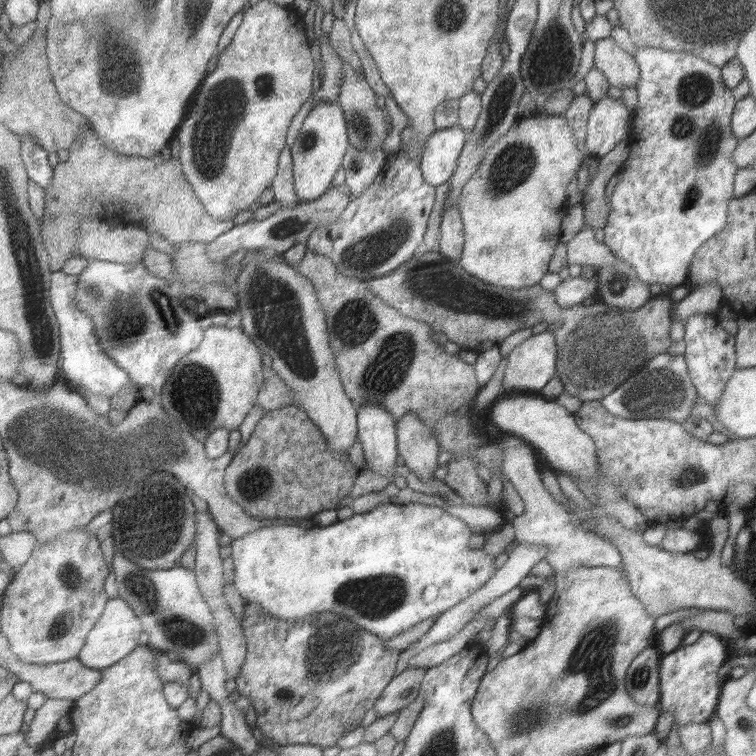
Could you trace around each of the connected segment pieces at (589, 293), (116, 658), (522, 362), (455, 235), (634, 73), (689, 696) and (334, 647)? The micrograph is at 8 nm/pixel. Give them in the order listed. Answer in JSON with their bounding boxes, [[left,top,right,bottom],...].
[[552,274,598,308],[79,596,145,671],[504,331,558,394],[440,204,464,262],[593,37,640,88],[659,632,729,726],[237,604,403,749]]

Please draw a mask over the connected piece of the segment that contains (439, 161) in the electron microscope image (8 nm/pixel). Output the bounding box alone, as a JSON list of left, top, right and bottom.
[422,125,466,187]

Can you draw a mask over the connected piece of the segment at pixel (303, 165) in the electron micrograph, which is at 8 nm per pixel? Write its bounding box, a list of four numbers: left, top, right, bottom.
[293,103,351,201]

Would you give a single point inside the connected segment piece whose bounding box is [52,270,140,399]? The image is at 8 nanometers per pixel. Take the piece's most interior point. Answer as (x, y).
(87, 363)

